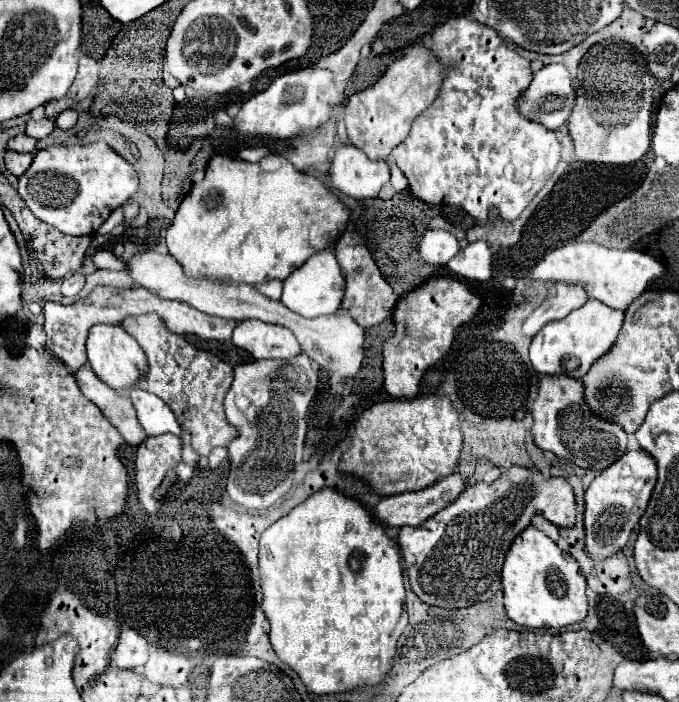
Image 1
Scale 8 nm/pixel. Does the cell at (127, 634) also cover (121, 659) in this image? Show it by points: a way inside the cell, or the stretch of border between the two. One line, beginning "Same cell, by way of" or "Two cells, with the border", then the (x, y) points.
Same cell, by way of (128, 647)

